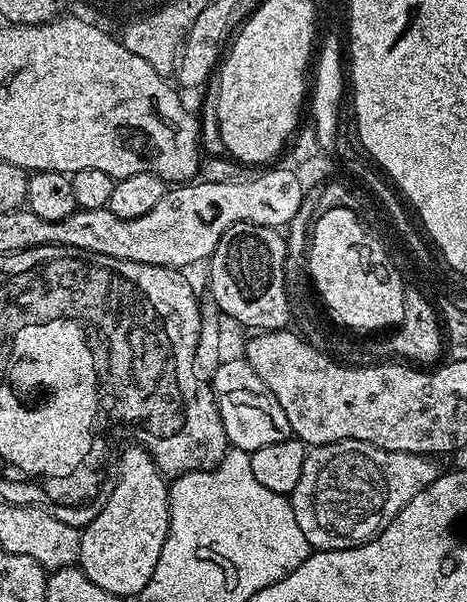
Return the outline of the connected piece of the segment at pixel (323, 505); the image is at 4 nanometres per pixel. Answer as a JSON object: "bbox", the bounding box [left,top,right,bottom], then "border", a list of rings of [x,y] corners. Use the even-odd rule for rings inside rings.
{"bbox":[288,442,438,552],"border":[[[368,442],[320,444],[307,451],[300,482],[288,499],[311,549],[331,552],[355,548],[384,531],[420,490],[436,482],[438,463],[432,456],[380,450]]]}

